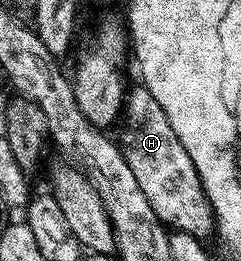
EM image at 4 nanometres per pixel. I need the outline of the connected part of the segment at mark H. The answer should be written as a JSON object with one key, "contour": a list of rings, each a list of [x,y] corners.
{"contour":[[[144,86],[132,87],[127,94],[119,143],[126,163],[133,171],[141,192],[149,200],[160,222],[176,231],[191,234],[200,240],[214,233],[215,218],[208,197],[204,194],[200,174],[185,146],[177,138],[159,101]]]}

